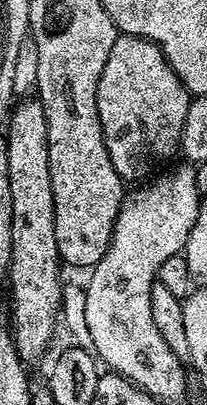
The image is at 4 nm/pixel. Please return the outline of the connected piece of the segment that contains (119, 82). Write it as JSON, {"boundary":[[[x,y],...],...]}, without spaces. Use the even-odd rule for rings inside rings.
{"boundary":[[[118,35],[99,78],[97,109],[107,154],[122,181],[144,181],[158,171],[157,163],[178,151],[190,94],[171,70],[163,50],[142,36]]]}

